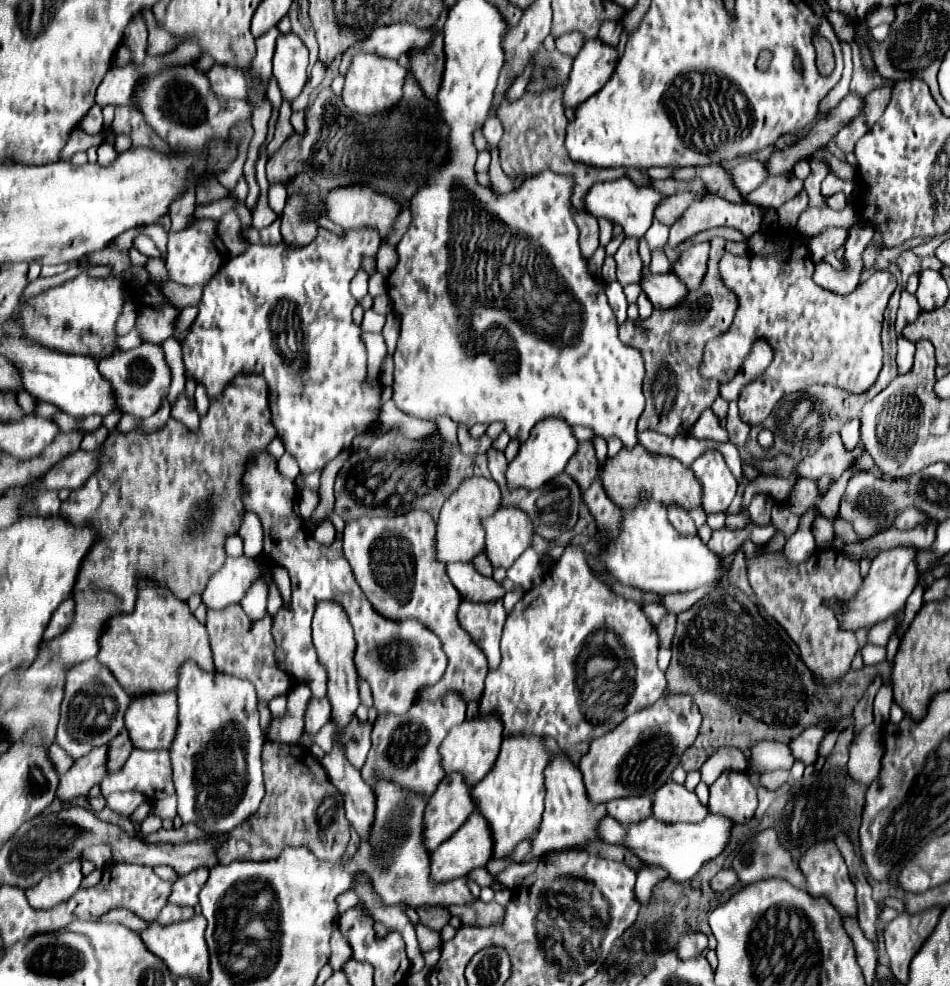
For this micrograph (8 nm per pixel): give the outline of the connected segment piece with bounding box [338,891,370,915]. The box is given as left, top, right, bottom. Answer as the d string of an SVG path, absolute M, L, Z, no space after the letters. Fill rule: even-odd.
M348 891L348 893L344 893L344 895L340 895L340 899L338 899L338 911L340 913L344 913L346 909L352 909L352 907L362 907L368 915L370 915L370 911L368 911L368 907L364 907L364 901L356 895L356 893L352 893L352 891Z

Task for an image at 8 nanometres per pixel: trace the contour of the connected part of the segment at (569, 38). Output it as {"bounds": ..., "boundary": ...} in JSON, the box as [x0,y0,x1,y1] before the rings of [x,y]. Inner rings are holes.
{"bounds":[556,31,584,57],"boundary":[[[578,31],[562,35],[562,37],[556,39],[556,49],[562,51],[562,53],[566,53],[566,55],[572,55],[572,57],[578,55],[578,51],[582,49],[582,45],[584,45],[584,35],[580,35]]]}

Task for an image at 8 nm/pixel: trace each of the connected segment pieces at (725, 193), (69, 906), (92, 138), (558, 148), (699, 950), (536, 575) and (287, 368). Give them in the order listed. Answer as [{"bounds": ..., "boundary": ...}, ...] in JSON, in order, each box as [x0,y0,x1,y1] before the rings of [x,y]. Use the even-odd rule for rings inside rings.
[{"bounds":[674,165,742,203],"boundary":[[[708,165],[708,167],[682,167],[674,173],[676,179],[702,179],[704,185],[708,187],[710,193],[716,193],[728,201],[734,201],[734,203],[740,203],[742,197],[740,193],[734,189],[734,185],[730,183],[730,177],[726,175],[726,171],[720,167],[720,165]]]},{"bounds":[46,863,172,931],"boundary":[[[114,863],[110,865],[110,871],[102,877],[102,881],[96,887],[90,889],[80,889],[72,899],[56,905],[54,909],[46,911],[46,931],[62,929],[70,925],[74,919],[84,919],[84,921],[98,921],[102,913],[108,913],[110,909],[116,907],[126,907],[140,915],[144,921],[154,921],[160,913],[160,909],[168,903],[168,897],[172,893],[172,883],[156,877],[156,873],[146,867],[146,865],[130,865],[130,863]],[[48,913],[54,913],[48,915]]]},{"bounds":[62,129,106,161],"boundary":[[[76,129],[76,135],[70,137],[70,141],[66,143],[68,147],[64,147],[62,157],[64,161],[68,161],[76,151],[88,151],[90,147],[100,147],[106,141],[106,135],[100,131],[98,135],[88,135],[82,129]]]},{"bounds":[496,89,626,211],"boundary":[[[560,89],[554,91],[544,91],[540,95],[528,95],[524,93],[522,99],[514,103],[502,103],[496,109],[496,117],[504,125],[504,137],[498,145],[500,149],[500,161],[502,169],[510,179],[524,181],[528,177],[534,177],[546,169],[562,175],[572,175],[576,181],[574,189],[574,205],[578,211],[584,211],[584,195],[592,183],[600,181],[612,181],[620,179],[626,175],[626,169],[596,169],[596,167],[586,167],[582,163],[574,163],[564,147],[564,135],[566,135],[566,125],[568,119],[564,117],[564,105],[562,105],[562,93]]]},{"bounds":[676,933,708,959],"boundary":[[[690,933],[680,939],[676,953],[680,955],[680,959],[692,959],[694,955],[702,955],[706,945],[708,945],[708,937],[704,933]]]},{"bounds":[508,547,544,591],"boundary":[[[528,547],[518,561],[508,569],[508,579],[518,585],[524,587],[524,591],[530,591],[532,587],[536,587],[540,583],[540,579],[544,579],[544,571],[540,567],[540,555]]]},{"bounds":[182,229,384,475],"boundary":[[[320,229],[318,237],[306,245],[306,247],[292,247],[286,243],[278,243],[278,245],[250,245],[246,247],[244,253],[240,253],[238,257],[232,257],[226,265],[220,267],[220,271],[210,279],[210,283],[204,287],[204,295],[200,301],[200,313],[194,321],[194,325],[188,329],[188,337],[182,343],[182,355],[184,355],[184,363],[186,363],[186,373],[192,375],[198,383],[202,383],[208,391],[209,398],[216,398],[224,387],[238,375],[238,371],[256,371],[262,373],[268,387],[270,387],[270,401],[272,401],[272,423],[278,429],[280,439],[284,441],[286,453],[294,455],[298,465],[300,465],[300,473],[308,475],[314,471],[322,471],[324,465],[328,461],[332,461],[346,445],[352,443],[352,439],[356,435],[360,435],[368,423],[374,423],[380,415],[382,409],[382,391],[384,385],[378,379],[370,379],[368,371],[366,371],[366,347],[364,341],[360,341],[360,327],[354,325],[352,321],[352,309],[356,305],[354,297],[350,295],[350,281],[356,275],[356,271],[362,267],[362,257],[370,253],[370,257],[376,259],[378,255],[378,247],[380,247],[380,237],[374,229],[356,229],[356,231],[348,231],[346,237],[338,237],[326,229]]]}]

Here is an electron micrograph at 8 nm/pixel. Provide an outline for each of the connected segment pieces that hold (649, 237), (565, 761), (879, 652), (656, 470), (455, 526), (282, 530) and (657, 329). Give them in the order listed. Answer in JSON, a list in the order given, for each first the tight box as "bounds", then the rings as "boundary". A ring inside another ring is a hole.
[{"bounds":[644,221,668,249],"boundary":[[[652,221],[652,227],[646,231],[644,237],[646,241],[648,241],[648,245],[650,245],[650,249],[656,249],[656,247],[664,247],[666,245],[666,241],[668,241],[668,227],[664,225],[664,223],[660,223],[660,221]]]},{"bounds":[522,753,606,863],"boundary":[[[562,753],[560,757],[552,757],[552,763],[544,771],[546,775],[546,807],[542,815],[540,833],[532,839],[530,853],[522,859],[522,863],[530,863],[534,857],[544,855],[552,849],[584,849],[594,841],[602,841],[598,833],[600,821],[606,817],[606,807],[596,805],[588,799],[582,773],[578,767]]]},{"bounds":[862,643,886,665],"boundary":[[[868,643],[868,645],[862,649],[862,655],[864,655],[864,665],[878,665],[880,661],[886,659],[886,649]]]},{"bounds":[600,445,700,509],"boundary":[[[636,445],[632,449],[622,449],[616,457],[608,457],[600,467],[602,487],[612,503],[618,507],[632,507],[638,501],[638,493],[646,491],[646,495],[664,505],[678,505],[684,509],[694,509],[700,505],[700,483],[694,479],[692,471],[684,467],[674,457],[648,453],[644,447]]]},{"bounds":[436,477,500,565],"boundary":[[[468,477],[460,487],[446,499],[442,505],[438,523],[436,523],[436,561],[448,565],[454,561],[472,561],[478,553],[484,551],[484,527],[482,519],[494,515],[500,507],[500,489],[496,481],[484,477]]]},{"bounds":[242,453,448,715],"boundary":[[[270,453],[258,455],[246,465],[242,485],[246,489],[244,505],[248,507],[248,511],[254,511],[264,525],[262,559],[270,565],[280,565],[288,569],[292,581],[290,605],[286,609],[280,609],[272,619],[272,637],[276,641],[278,667],[288,675],[306,679],[314,697],[326,697],[326,671],[318,663],[316,649],[312,645],[310,623],[320,601],[336,601],[344,607],[354,629],[356,671],[358,677],[368,681],[378,715],[402,715],[404,711],[408,711],[408,707],[412,707],[414,701],[418,701],[416,695],[420,687],[438,683],[444,675],[448,659],[442,651],[442,643],[432,631],[417,620],[394,621],[378,615],[372,609],[344,557],[342,541],[336,539],[332,545],[318,545],[310,535],[302,535],[304,525],[298,511],[296,483],[292,479],[286,479],[278,471],[276,463],[276,457],[272,457]]]},{"bounds":[620,239,748,437],"boundary":[[[714,239],[712,247],[710,247],[708,271],[702,279],[702,285],[696,291],[688,291],[684,301],[680,305],[676,305],[674,309],[654,311],[648,319],[636,321],[636,325],[634,325],[634,321],[626,321],[626,323],[620,325],[620,339],[624,343],[630,341],[630,345],[640,349],[642,355],[652,355],[652,357],[644,357],[644,365],[646,365],[646,379],[644,379],[646,409],[638,419],[638,431],[654,429],[654,431],[668,435],[668,437],[688,433],[692,429],[692,425],[698,421],[698,417],[702,415],[702,411],[708,409],[712,405],[712,401],[718,397],[718,385],[720,383],[700,379],[698,365],[700,365],[700,357],[702,357],[702,347],[706,343],[706,335],[704,335],[704,331],[692,331],[692,327],[694,325],[696,327],[708,327],[710,331],[714,331],[714,335],[722,335],[722,333],[728,331],[728,327],[732,325],[738,303],[736,303],[736,295],[732,291],[728,291],[722,285],[722,281],[718,279],[718,261],[724,253],[744,255],[746,251],[748,251],[746,243]],[[664,341],[668,343],[670,353],[672,353],[668,357],[666,357],[668,347],[666,347]]]}]

